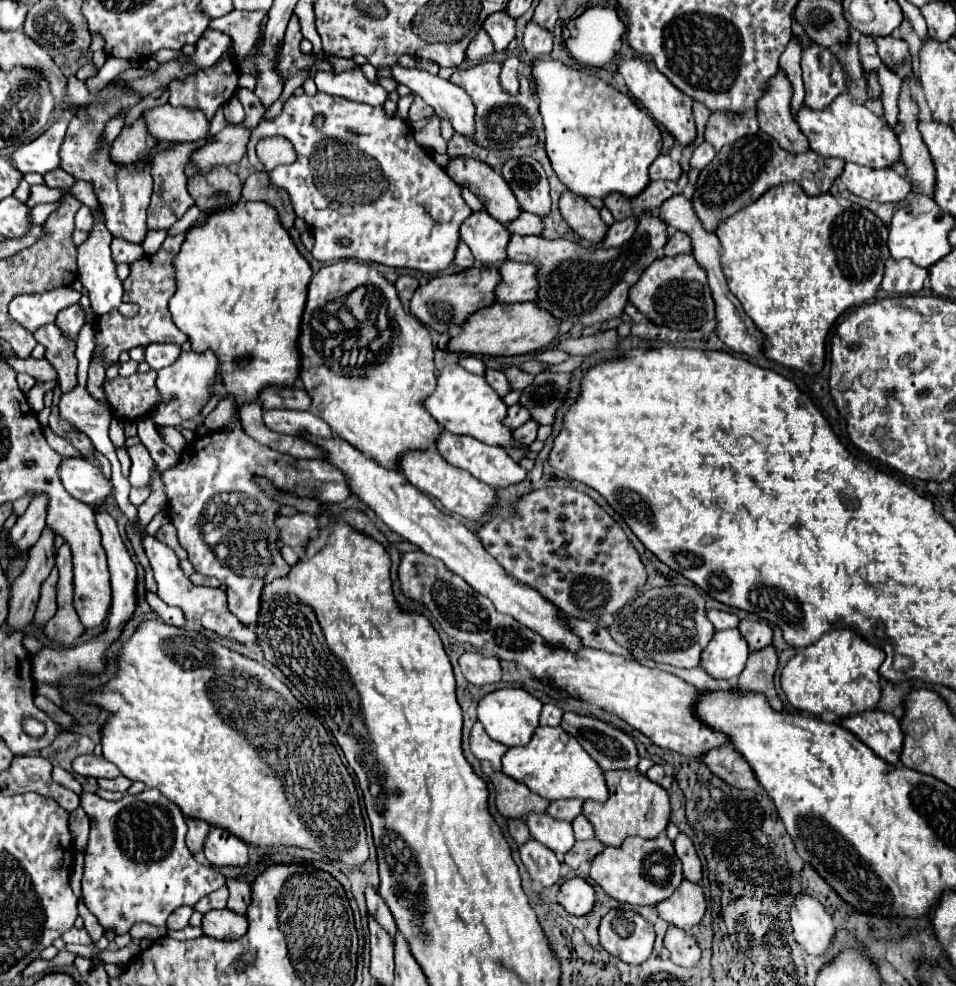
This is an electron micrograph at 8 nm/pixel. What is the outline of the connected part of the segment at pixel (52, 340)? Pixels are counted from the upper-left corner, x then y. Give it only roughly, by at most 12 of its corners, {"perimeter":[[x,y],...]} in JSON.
{"perimeter":[[55,323],[33,333],[45,345],[61,391],[77,385],[75,341]]}

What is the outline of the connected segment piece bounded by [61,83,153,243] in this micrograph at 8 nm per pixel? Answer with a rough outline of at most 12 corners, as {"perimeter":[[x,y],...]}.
{"perimeter":[[123,93],[71,119],[61,169],[89,181],[113,237],[143,243],[151,163],[115,163],[105,125],[141,97]]}

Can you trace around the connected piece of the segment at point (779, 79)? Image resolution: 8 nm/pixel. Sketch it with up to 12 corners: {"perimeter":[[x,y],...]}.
{"perimeter":[[783,71],[757,103],[761,131],[785,151],[809,143],[793,121],[793,89]]}

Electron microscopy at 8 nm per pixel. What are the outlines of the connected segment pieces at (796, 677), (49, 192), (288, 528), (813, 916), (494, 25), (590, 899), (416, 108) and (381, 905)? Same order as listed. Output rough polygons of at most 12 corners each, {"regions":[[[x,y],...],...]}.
{"regions":[[[831,629],[785,665],[797,711],[875,709],[883,651]],[[46,185],[30,187],[27,206],[59,201],[63,191]],[[307,513],[281,517],[281,543],[305,547],[319,531]],[[799,893],[793,937],[809,955],[827,951],[835,925],[823,905]],[[501,9],[485,21],[495,51],[515,39],[515,19]],[[569,879],[559,903],[577,917],[591,913],[595,891],[585,879]],[[421,97],[409,109],[409,121],[431,119],[435,113]],[[371,885],[365,889],[369,913],[395,937],[395,919]]]}

